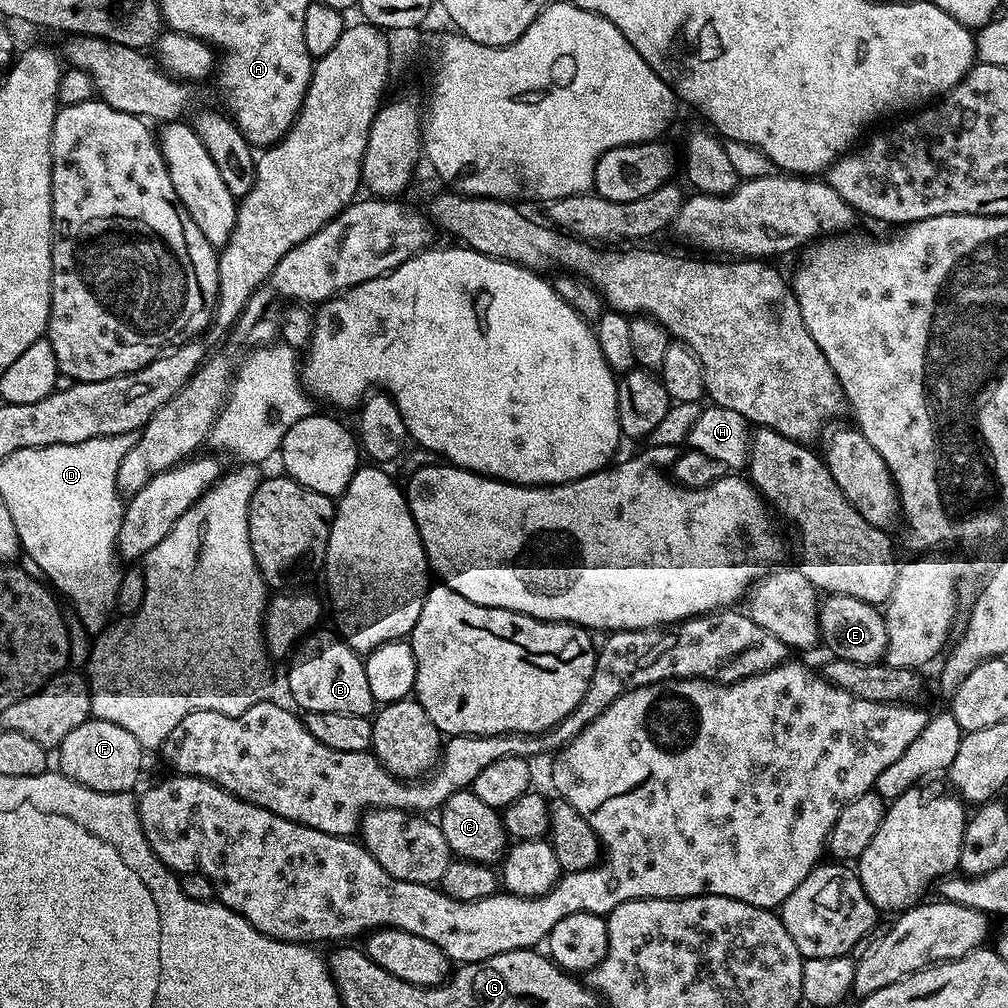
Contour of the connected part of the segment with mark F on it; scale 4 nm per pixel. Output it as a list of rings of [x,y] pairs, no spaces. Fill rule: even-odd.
[[[89,718],[82,722],[82,726],[70,730],[66,738],[62,738],[58,755],[58,771],[66,778],[99,792],[132,792],[140,780],[146,750],[138,742],[138,738],[130,734],[130,730],[114,726],[114,722]]]

